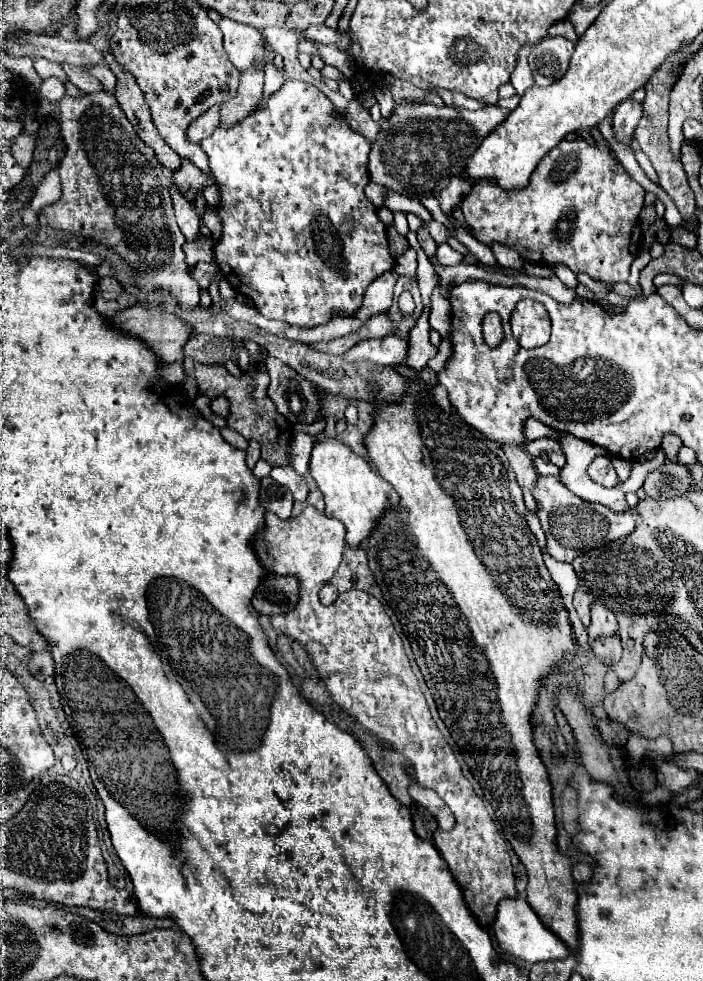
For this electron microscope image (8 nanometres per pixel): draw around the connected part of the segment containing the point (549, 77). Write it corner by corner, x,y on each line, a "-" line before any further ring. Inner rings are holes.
546,36
544,40
540,40
528,56
528,64
536,86
550,86
558,78
562,78
568,70
572,52
574,42
562,36

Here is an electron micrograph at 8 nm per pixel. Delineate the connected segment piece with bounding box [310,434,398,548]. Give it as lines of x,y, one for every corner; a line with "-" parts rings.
324,434
316,436
310,456
310,474
324,494
326,516
340,520
346,526
346,542
352,548
358,548
362,540
368,538
384,508
398,504
394,488
362,456
354,454
338,438
328,438

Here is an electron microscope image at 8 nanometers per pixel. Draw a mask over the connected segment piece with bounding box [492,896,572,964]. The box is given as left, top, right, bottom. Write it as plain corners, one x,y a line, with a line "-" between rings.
504,898
498,904
498,914
496,914
496,922
494,922
494,934
498,938
498,944
504,952
510,952
512,956
526,960
526,962
546,962
546,960
558,960
558,956
568,956
572,954
570,948
558,938
554,936
552,930
548,930
540,918
536,916
536,912
532,910
532,906
528,904
526,898

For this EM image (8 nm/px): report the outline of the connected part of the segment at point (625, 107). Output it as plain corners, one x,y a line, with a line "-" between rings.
628,98
616,106
614,130
616,130
616,136
620,142
628,144
628,138
634,134
640,118
642,118
642,102

